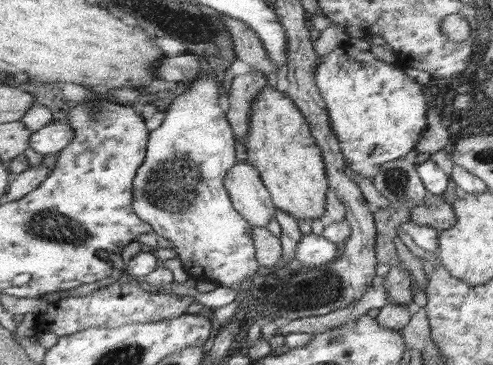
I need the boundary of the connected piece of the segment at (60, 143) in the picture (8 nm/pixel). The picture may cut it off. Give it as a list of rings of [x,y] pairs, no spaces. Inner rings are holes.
[[[67,120],[50,122],[40,131],[33,132],[30,147],[42,155],[60,153],[76,138]]]

